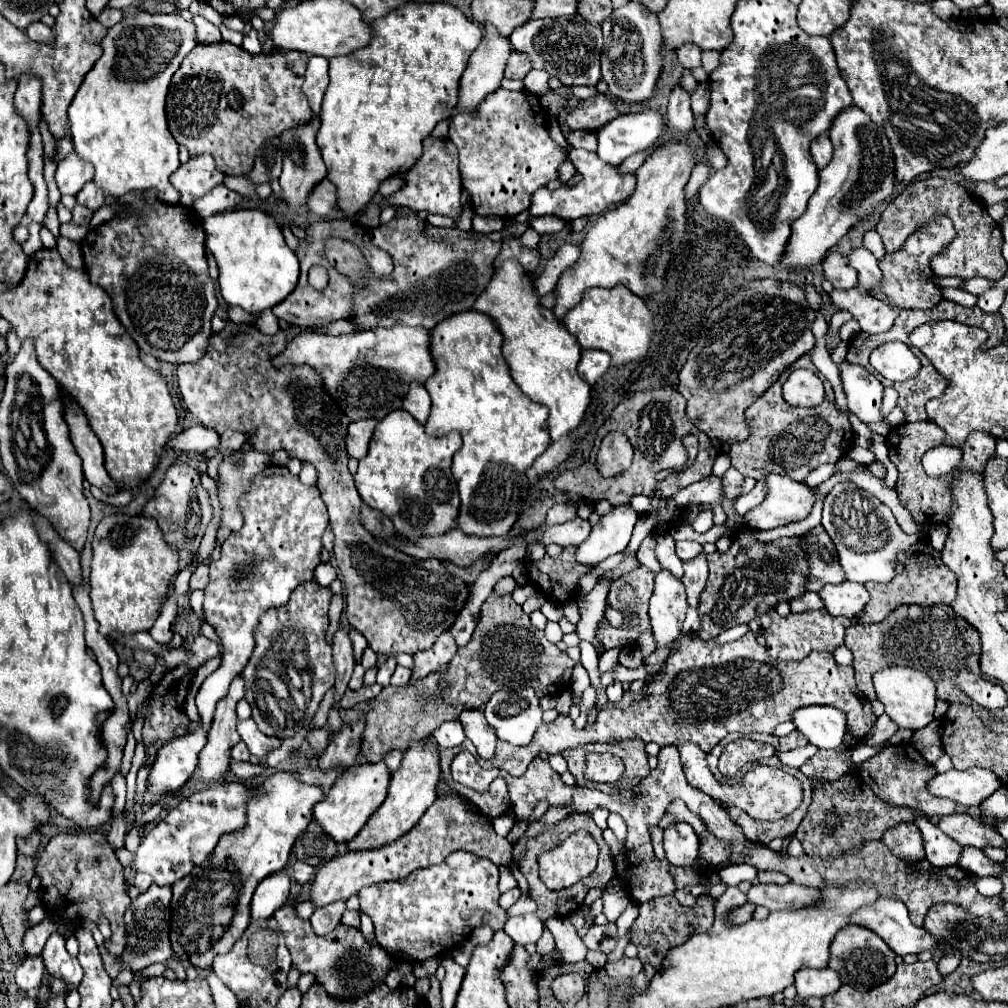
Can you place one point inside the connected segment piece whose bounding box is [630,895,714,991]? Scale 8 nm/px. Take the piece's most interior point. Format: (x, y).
(663, 922)

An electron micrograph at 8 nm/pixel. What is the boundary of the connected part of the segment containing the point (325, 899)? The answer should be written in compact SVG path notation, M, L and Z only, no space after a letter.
M442 797L428 807L428 811L422 815L422 819L410 833L396 839L394 843L388 843L376 851L344 853L324 863L312 881L310 903L314 907L326 907L334 901L346 901L366 885L398 881L416 869L438 865L444 861L446 855L458 849L468 851L476 857L486 857L494 865L506 865L512 861L512 843L508 839L498 837L490 823L478 821L478 817L468 809L468 805L460 797Z

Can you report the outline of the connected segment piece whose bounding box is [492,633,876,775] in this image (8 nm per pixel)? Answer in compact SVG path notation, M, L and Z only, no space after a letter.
M754 633L722 647L708 647L696 635L682 635L678 651L668 657L666 673L646 685L636 697L626 691L622 701L608 703L592 727L576 731L570 717L558 715L556 721L542 723L524 747L498 741L492 763L510 775L522 775L540 751L562 753L568 747L580 747L584 743L610 743L634 737L658 745L696 743L704 753L710 753L720 739L734 731L772 735L778 723L786 721L796 707L804 705L832 705L842 709L848 715L848 727L858 739L866 737L876 723L870 703L862 703L856 691L854 669L836 663L828 651L812 651L802 661L778 661L756 643Z

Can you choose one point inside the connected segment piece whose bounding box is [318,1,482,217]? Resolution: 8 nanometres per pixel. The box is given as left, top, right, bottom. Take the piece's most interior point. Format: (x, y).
(382, 100)

